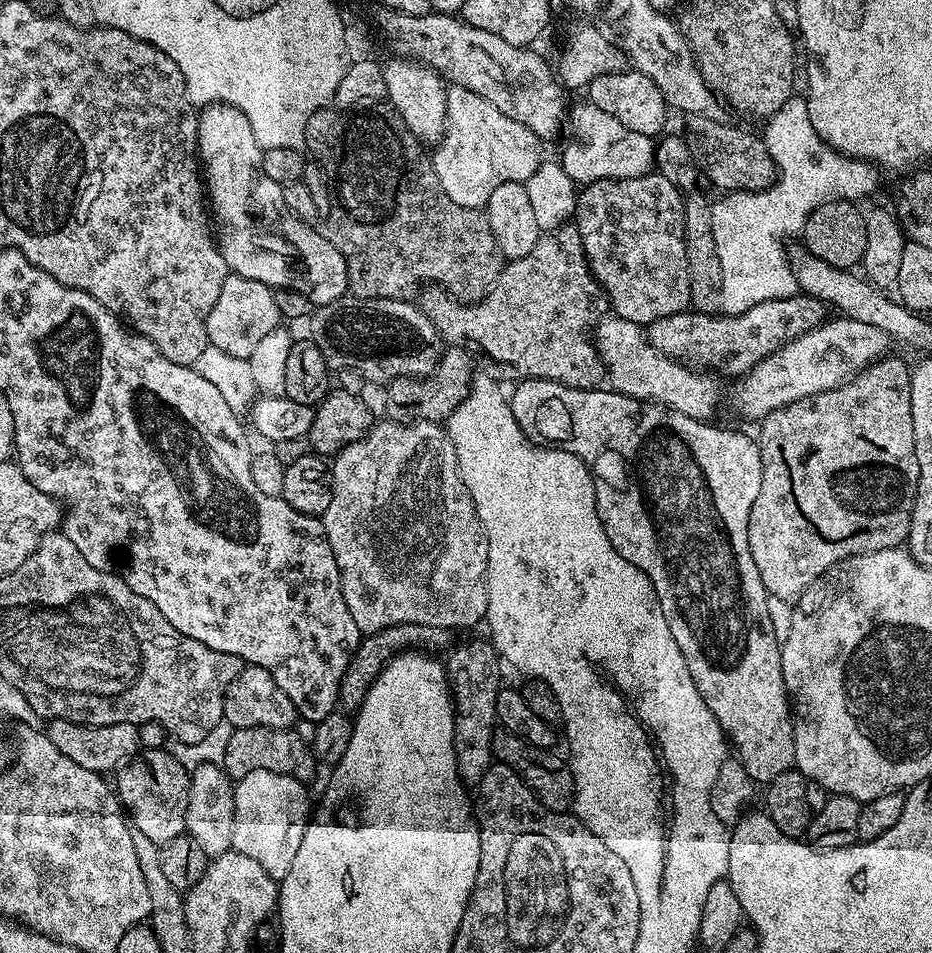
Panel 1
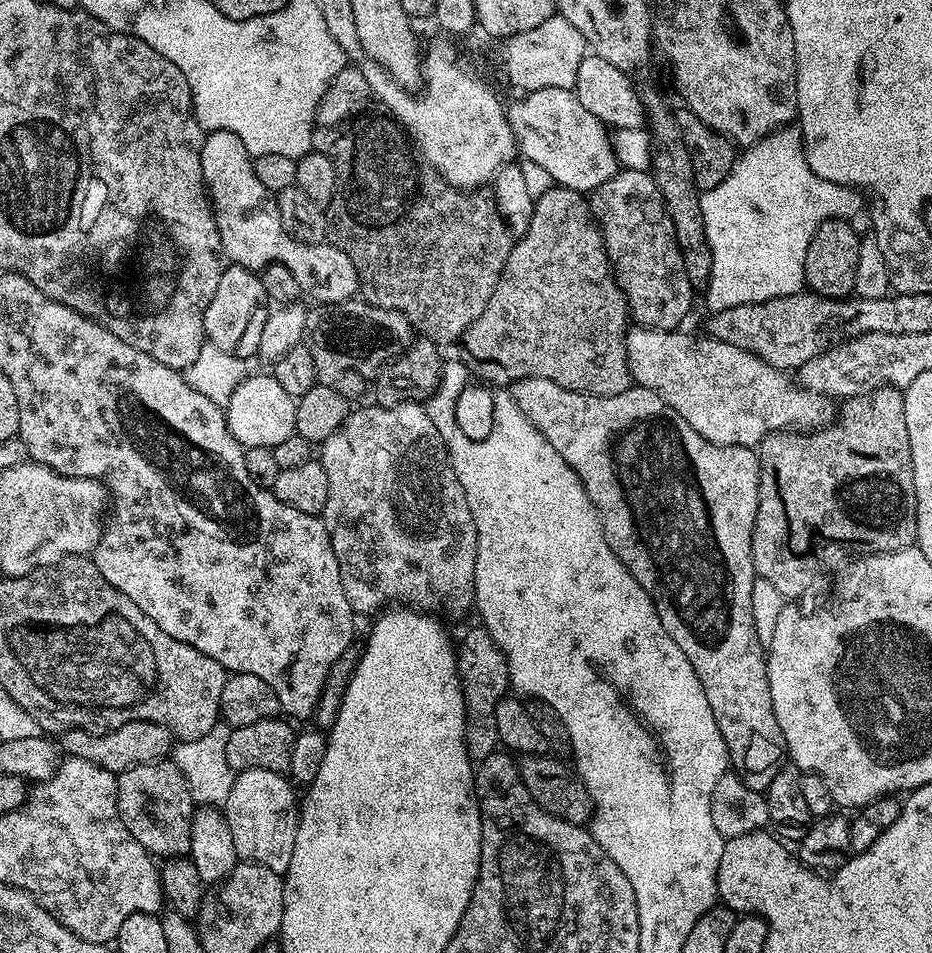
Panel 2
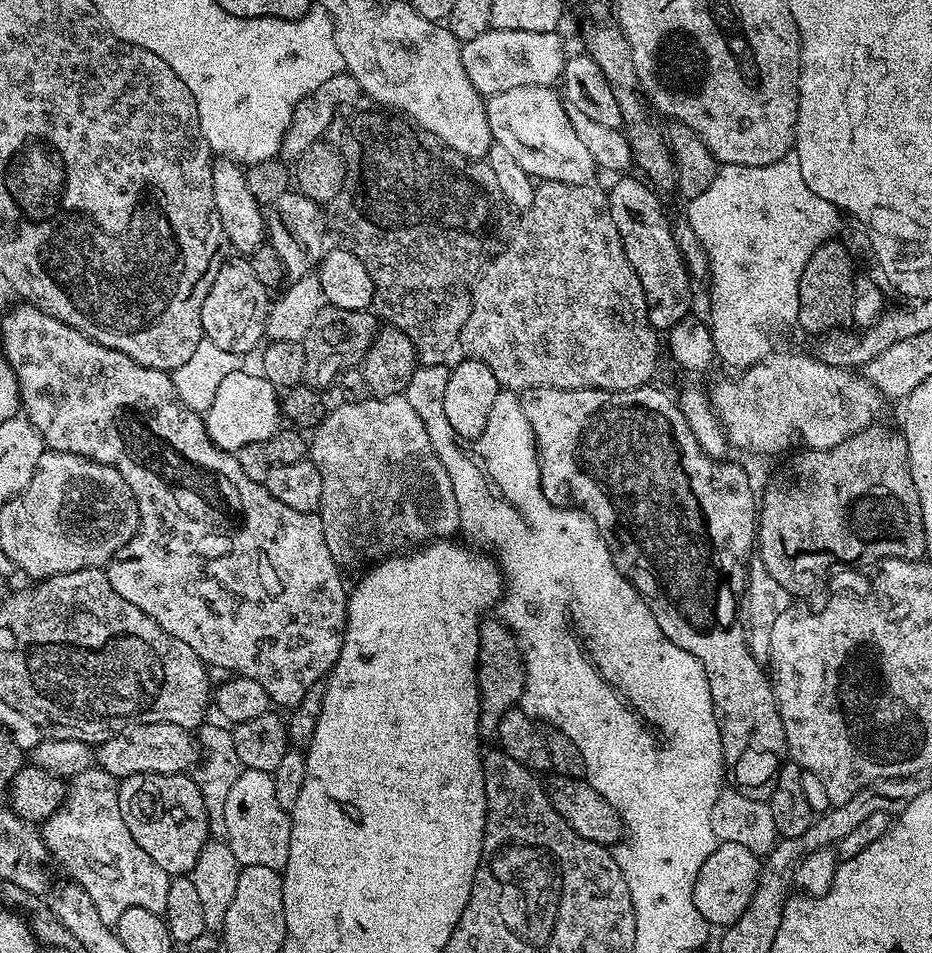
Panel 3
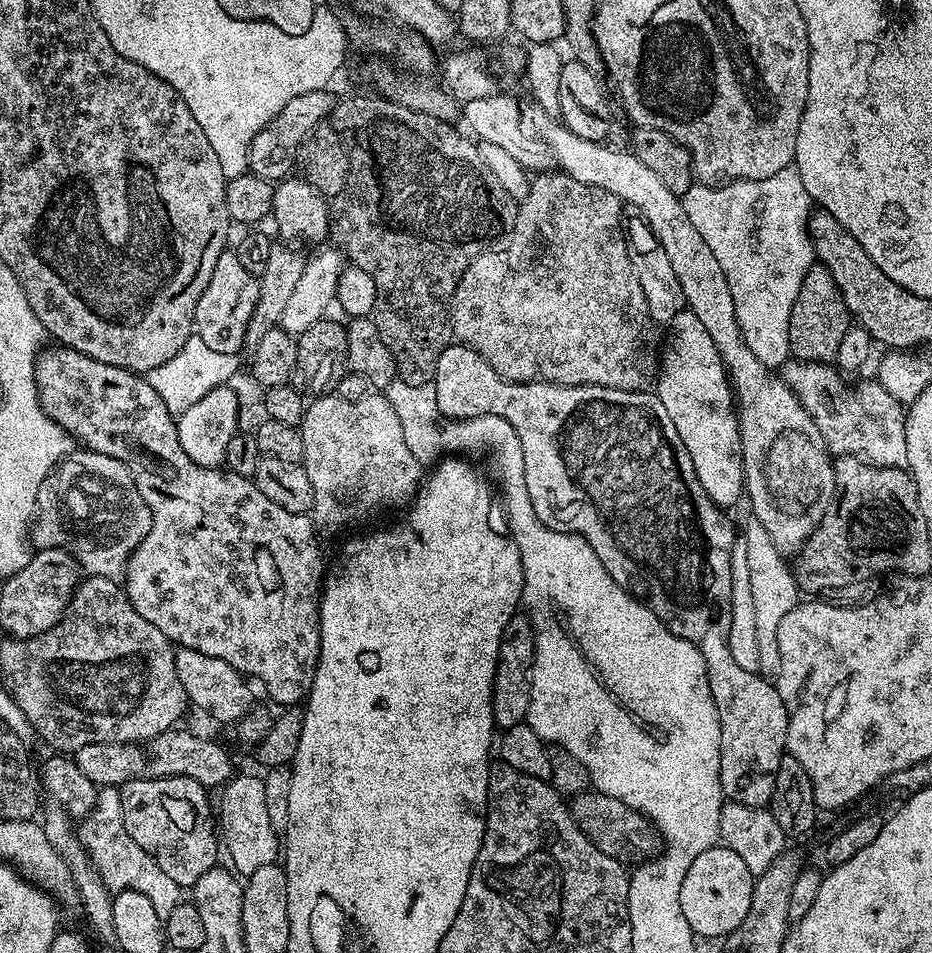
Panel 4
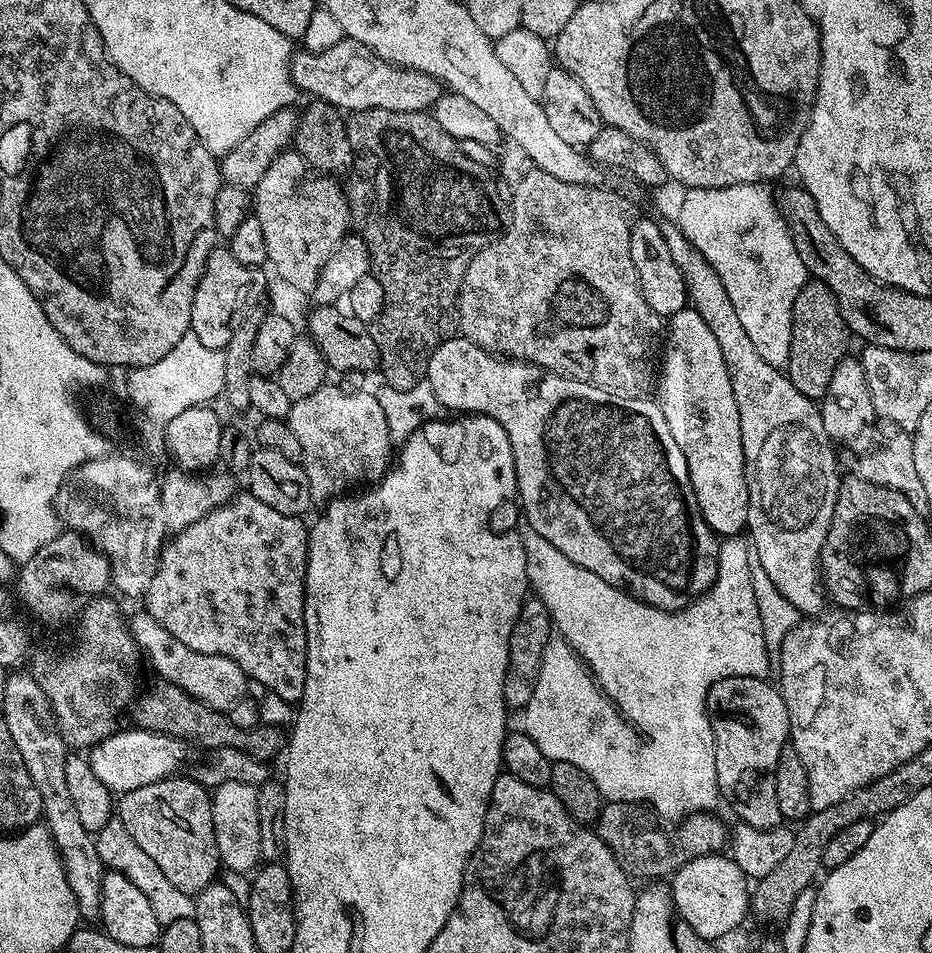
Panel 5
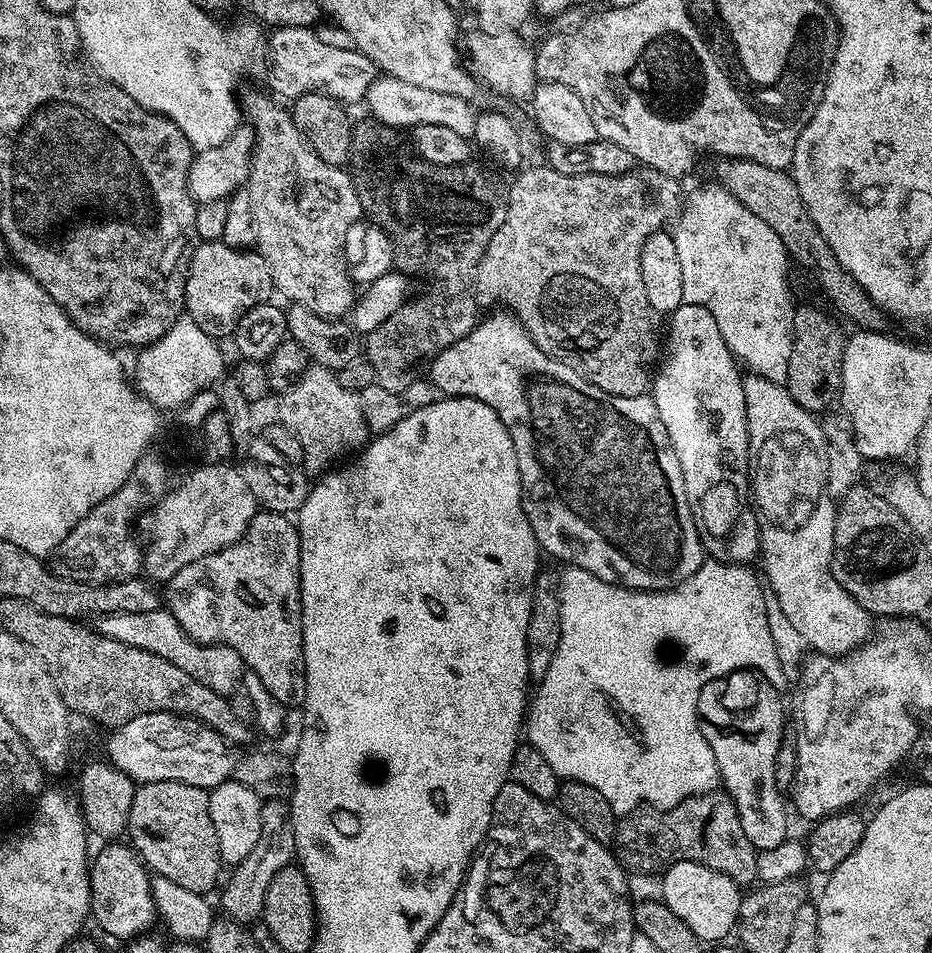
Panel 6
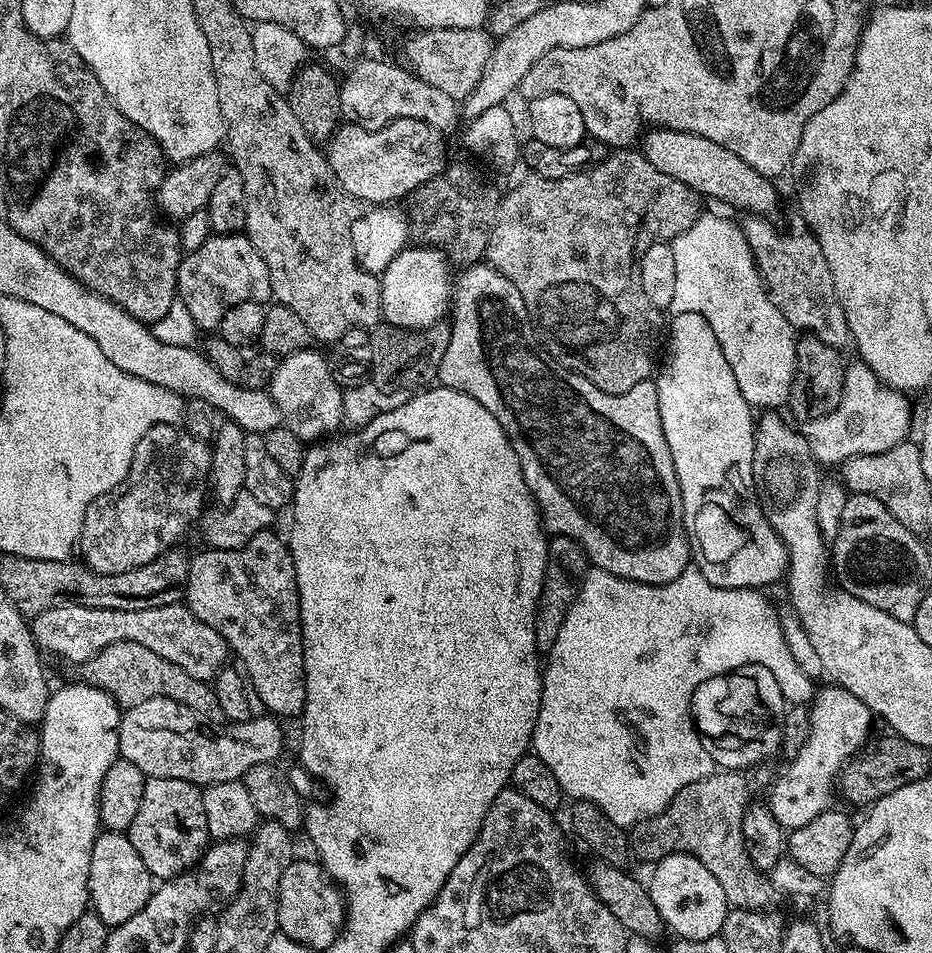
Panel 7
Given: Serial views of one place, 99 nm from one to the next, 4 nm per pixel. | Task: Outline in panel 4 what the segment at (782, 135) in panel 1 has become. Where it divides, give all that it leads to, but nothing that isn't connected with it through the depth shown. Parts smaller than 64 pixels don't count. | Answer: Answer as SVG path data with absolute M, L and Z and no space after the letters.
M789 166L761 180L734 180L719 186L696 182L686 190L682 199L690 223L698 229L702 238L706 238L706 246L714 250L714 258L718 258L718 266L722 266L726 282L730 282L734 314L738 314L738 326L746 346L754 350L754 358L767 368L783 369L790 359L790 314L794 310L798 290L802 290L802 278L806 278L816 260L816 251L808 233L814 201L806 186L802 186L802 178L795 167Z

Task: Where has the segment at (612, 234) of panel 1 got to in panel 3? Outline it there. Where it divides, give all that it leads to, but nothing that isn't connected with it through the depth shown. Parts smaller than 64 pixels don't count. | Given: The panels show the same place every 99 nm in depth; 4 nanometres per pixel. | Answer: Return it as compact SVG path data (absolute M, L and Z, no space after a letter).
M630 175L620 178L625 180L607 189L610 218L614 218L614 226L618 226L626 258L630 266L634 266L634 274L638 274L638 282L642 282L648 303L648 317L653 328L671 330L678 322L689 319L694 284L676 245L673 225L668 224L663 206L656 201L657 193L643 179L635 180Z

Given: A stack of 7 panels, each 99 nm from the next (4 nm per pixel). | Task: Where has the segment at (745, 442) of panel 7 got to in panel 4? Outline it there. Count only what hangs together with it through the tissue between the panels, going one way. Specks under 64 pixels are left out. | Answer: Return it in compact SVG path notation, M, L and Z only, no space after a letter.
M687 310L674 314L674 318L666 326L668 341L663 341L662 355L658 360L658 379L654 385L654 395L666 406L666 414L670 414L670 422L674 422L674 430L678 430L678 438L682 438L682 446L690 454L690 462L694 462L694 474L698 474L698 482L702 482L702 490L721 509L728 507L736 499L745 495L744 459L740 445L740 421L734 407L734 393L722 358L718 354L718 346L710 338L710 333L702 326L702 321Z

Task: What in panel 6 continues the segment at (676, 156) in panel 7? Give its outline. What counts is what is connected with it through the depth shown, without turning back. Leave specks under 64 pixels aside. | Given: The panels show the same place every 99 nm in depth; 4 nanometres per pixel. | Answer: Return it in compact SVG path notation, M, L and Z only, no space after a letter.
M720 158L715 163L715 179L720 187L738 198L738 202L742 202L746 210L750 210L750 214L758 214L758 218L762 218L762 222L766 222L766 226L770 226L770 230L774 230L774 234L782 238L789 257L812 271L813 278L820 283L820 288L828 295L829 302L846 319L853 320L855 327L860 330L880 330L885 327L885 313L865 294L862 286L858 286L856 279L841 266L838 258L834 258L834 250L830 250L826 238L822 238L822 230L814 226L802 202L802 194L798 194L798 186L787 171L762 166L749 160Z

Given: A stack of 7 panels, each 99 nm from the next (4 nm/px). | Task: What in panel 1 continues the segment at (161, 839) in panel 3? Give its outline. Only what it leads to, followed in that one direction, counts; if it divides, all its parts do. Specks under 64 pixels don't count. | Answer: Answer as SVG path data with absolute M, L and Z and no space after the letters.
M145 748L137 752L114 776L114 791L131 827L161 846L185 835L189 775L189 769L184 768L171 751Z

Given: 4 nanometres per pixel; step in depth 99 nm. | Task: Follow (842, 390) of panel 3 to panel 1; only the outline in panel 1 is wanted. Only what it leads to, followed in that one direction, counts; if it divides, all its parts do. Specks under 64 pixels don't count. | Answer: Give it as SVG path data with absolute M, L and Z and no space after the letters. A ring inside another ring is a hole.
M615 314L597 319L594 325L596 352L606 369L606 380L615 391L635 400L650 400L665 404L678 414L686 414L705 422L713 419L716 403L720 400L720 384L704 370L697 370L687 363L671 360L659 352L648 340L647 331L641 325ZM696 371L696 372L695 372ZM705 372L705 373L704 373Z

